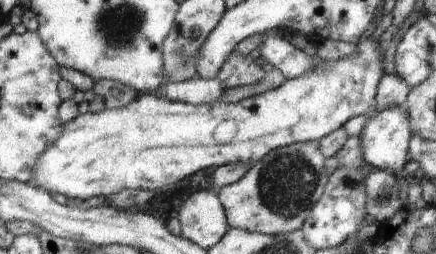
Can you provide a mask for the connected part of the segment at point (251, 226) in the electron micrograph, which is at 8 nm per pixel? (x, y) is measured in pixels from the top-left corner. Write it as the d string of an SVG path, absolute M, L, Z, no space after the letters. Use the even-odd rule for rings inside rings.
M319 141L296 142L268 152L238 181L216 192L230 228L278 235L300 230L310 209L320 199L329 175L324 169L328 157L318 150Z

